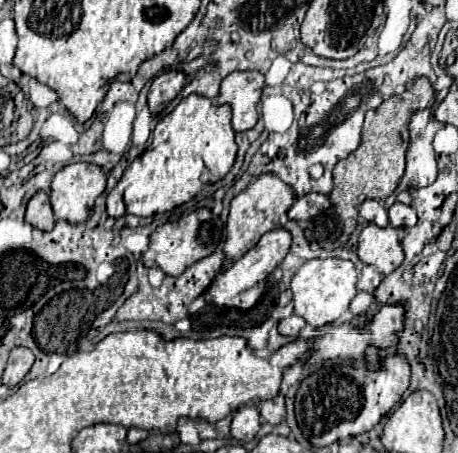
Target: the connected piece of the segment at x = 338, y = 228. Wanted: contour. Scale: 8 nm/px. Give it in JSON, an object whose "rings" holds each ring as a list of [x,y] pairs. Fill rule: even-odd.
{"rings":[[[417,78],[403,94],[387,98],[379,108],[365,114],[361,146],[341,160],[333,170],[333,192],[329,196],[331,210],[319,220],[305,224],[305,236],[319,242],[321,248],[333,250],[349,240],[357,228],[357,208],[363,200],[385,200],[391,196],[405,172],[405,154],[409,146],[409,120],[417,110],[435,104],[435,90],[427,78]]]}

